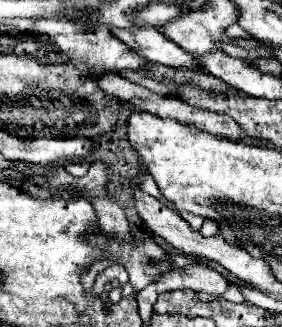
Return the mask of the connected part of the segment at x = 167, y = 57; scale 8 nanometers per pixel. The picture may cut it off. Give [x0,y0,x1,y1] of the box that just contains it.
[110,28,198,70]

